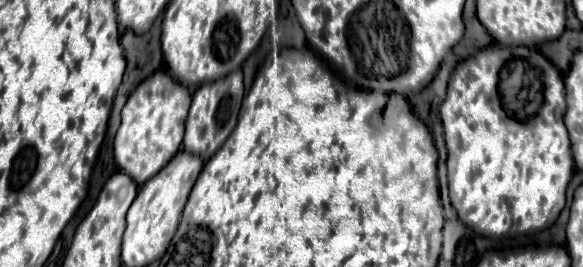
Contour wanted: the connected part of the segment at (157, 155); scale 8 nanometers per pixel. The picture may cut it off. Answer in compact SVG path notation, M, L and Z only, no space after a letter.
M156 70L130 94L122 108L122 122L114 138L114 158L118 168L126 172L136 184L142 186L182 148L184 122L190 100L190 90L182 88L182 84L178 84L178 80L174 80L168 70Z

